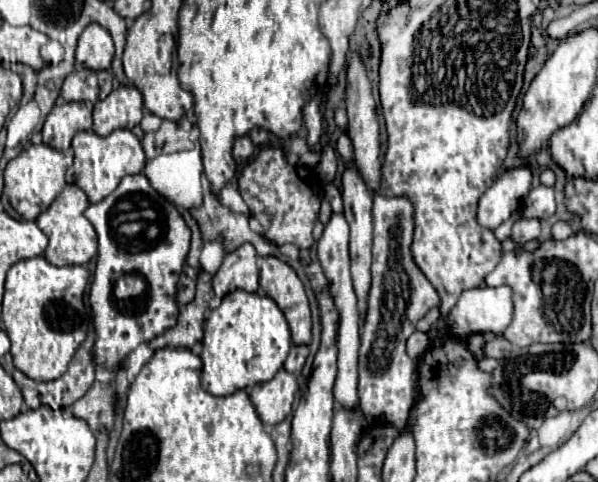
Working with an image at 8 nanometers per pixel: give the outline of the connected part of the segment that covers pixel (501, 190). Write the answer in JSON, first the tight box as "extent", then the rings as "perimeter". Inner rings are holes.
{"extent":[477,165,533,229],"perimeter":[[[523,165],[507,169],[479,199],[477,219],[487,229],[497,229],[513,211],[519,209],[523,195],[533,185],[533,167]]]}

